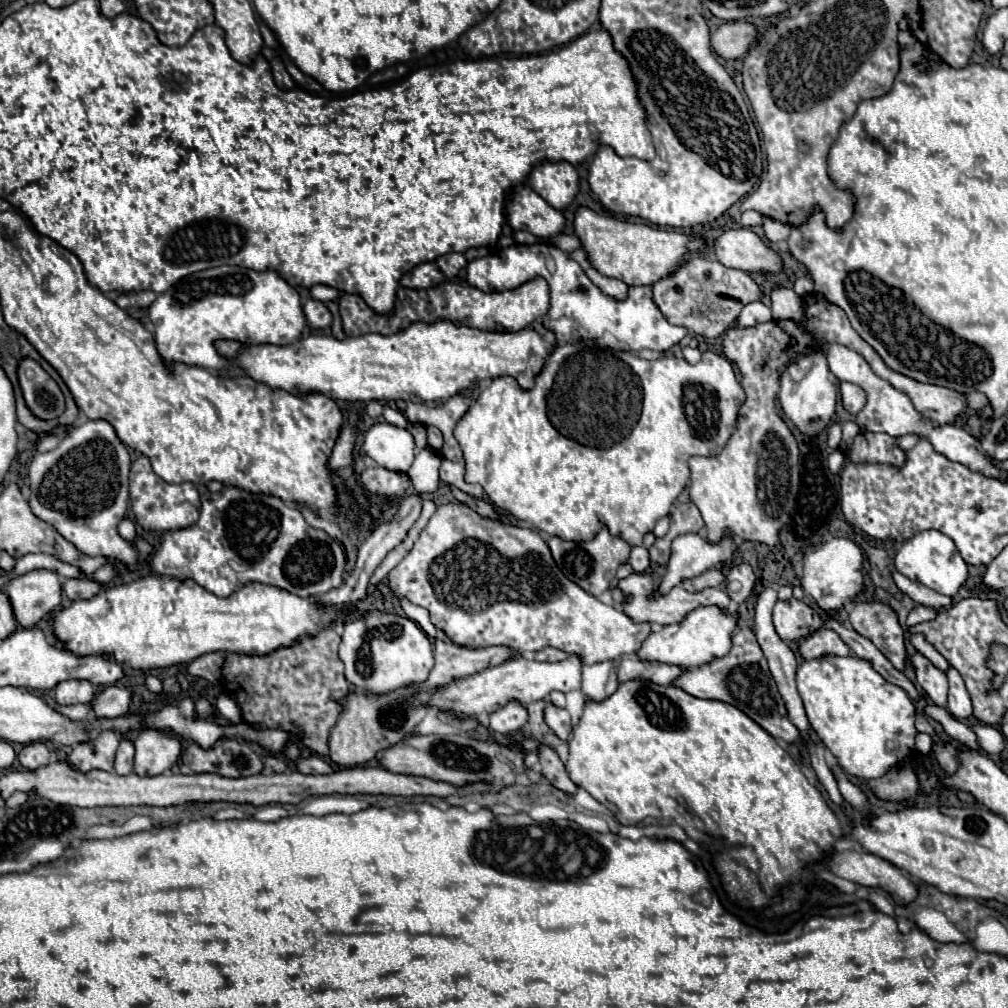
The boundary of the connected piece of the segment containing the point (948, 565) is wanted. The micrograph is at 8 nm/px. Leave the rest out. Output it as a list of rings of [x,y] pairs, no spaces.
[[[923,530],[913,538],[905,540],[903,546],[895,552],[895,568],[909,580],[917,580],[931,590],[937,590],[945,596],[955,596],[957,590],[967,580],[967,564],[957,552],[953,540],[939,530]]]

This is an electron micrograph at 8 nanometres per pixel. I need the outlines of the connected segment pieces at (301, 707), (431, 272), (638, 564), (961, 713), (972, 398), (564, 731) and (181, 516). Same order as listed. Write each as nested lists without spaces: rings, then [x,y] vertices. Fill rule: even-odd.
[[[323,628],[319,634],[305,634],[293,646],[281,646],[271,654],[257,656],[229,652],[223,668],[223,690],[229,696],[235,696],[247,724],[259,722],[269,728],[291,732],[299,738],[301,746],[327,756],[327,738],[341,714],[337,700],[349,694],[343,662],[337,656],[339,642],[341,638],[333,628]]]
[[[425,262],[425,264],[419,264],[413,270],[405,273],[400,280],[400,286],[405,286],[405,288],[429,288],[429,286],[439,284],[441,280],[443,280],[441,270],[435,264]]]
[[[643,546],[631,548],[629,564],[633,566],[635,572],[645,572],[649,568],[649,552],[647,552],[647,548],[643,548]]]
[[[949,666],[947,678],[949,678],[947,710],[949,710],[955,718],[971,718],[973,706],[971,706],[971,698],[969,698],[969,694],[967,694],[967,688],[965,688],[965,684],[963,684],[961,674],[959,674],[953,666]]]
[[[963,394],[963,396],[965,396],[967,406],[969,406],[971,410],[979,410],[979,408],[983,408],[983,406],[989,404],[989,400],[987,400],[985,394]]]
[[[549,698],[545,700],[545,722],[551,730],[557,732],[557,736],[561,740],[567,740],[569,738],[569,732],[571,732],[571,718],[569,718],[569,712],[565,708],[557,708]]]
[[[139,456],[133,464],[131,464],[131,474],[129,474],[129,482],[131,482],[131,504],[133,504],[133,512],[137,522],[145,528],[145,530],[157,530],[157,532],[165,532],[165,530],[177,530],[177,528],[187,528],[191,524],[197,522],[199,518],[199,492],[195,488],[195,484],[191,482],[183,482],[183,484],[167,484],[165,480],[161,480],[153,468],[147,456]]]

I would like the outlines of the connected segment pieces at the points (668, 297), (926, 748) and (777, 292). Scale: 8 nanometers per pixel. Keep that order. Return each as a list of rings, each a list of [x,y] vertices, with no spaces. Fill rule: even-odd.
[[[701,256],[687,258],[675,270],[675,274],[669,274],[667,278],[661,278],[653,284],[653,300],[663,312],[663,316],[671,324],[683,326],[703,338],[721,336],[727,328],[735,324],[741,308],[759,298],[759,286],[745,272],[727,268],[717,260],[707,260]]]
[[[917,732],[917,736],[915,736],[915,748],[921,752],[921,754],[929,754],[931,752],[931,746],[933,746],[933,740],[931,740],[931,736],[929,734],[921,734],[921,732]]]
[[[777,286],[771,290],[769,296],[771,296],[771,312],[775,320],[781,318],[791,318],[797,322],[803,320],[803,302],[793,290]]]

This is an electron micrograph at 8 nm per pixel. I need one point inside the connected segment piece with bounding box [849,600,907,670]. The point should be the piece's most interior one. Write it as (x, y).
(875, 620)

